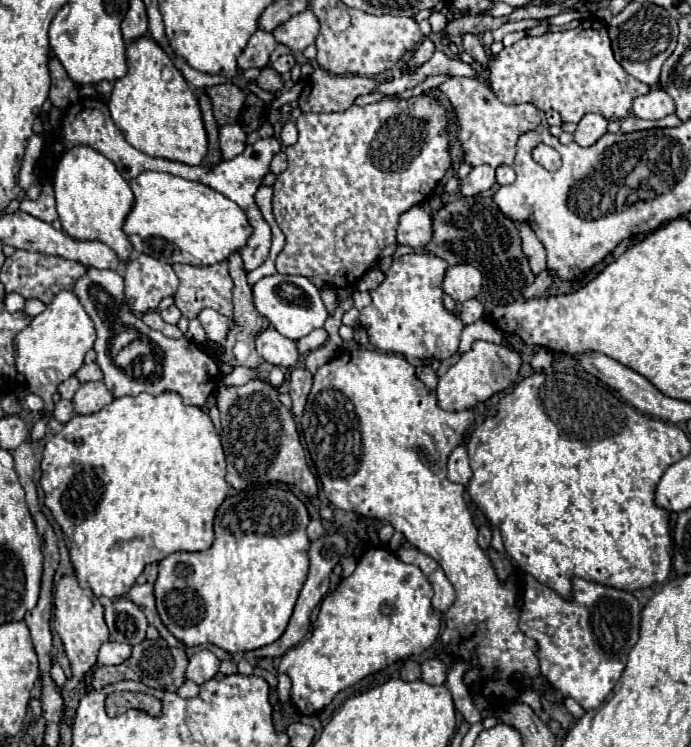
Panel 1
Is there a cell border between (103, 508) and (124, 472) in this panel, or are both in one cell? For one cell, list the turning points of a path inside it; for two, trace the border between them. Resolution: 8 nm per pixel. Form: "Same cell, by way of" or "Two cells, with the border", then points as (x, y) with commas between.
Same cell, by way of (113, 489)

